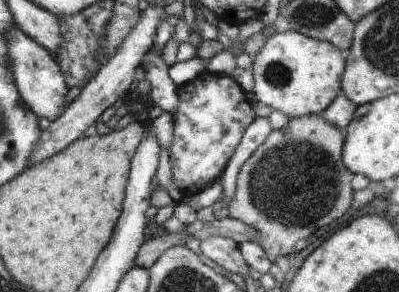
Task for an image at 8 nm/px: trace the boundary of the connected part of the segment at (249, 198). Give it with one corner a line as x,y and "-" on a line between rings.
308,114
292,118
284,128
272,130
254,154
242,164
237,176
234,197
228,204
229,216
252,226
258,232
258,244
262,246
270,262
280,256
290,256
296,243
306,239
344,216
352,205
353,192
350,181
354,174
342,162
345,131
326,122
321,115

